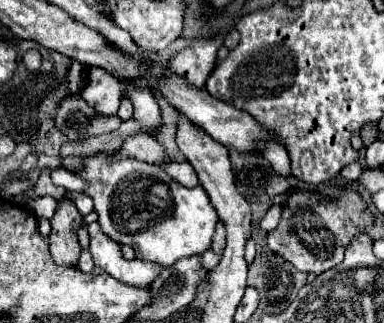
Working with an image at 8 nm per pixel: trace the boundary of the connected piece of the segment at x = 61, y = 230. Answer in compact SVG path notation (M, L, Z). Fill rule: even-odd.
M63 197L57 205L57 211L51 219L51 235L49 235L49 247L51 257L57 265L77 265L81 247L77 241L77 231L83 225L83 217L77 211L75 203L67 197Z

